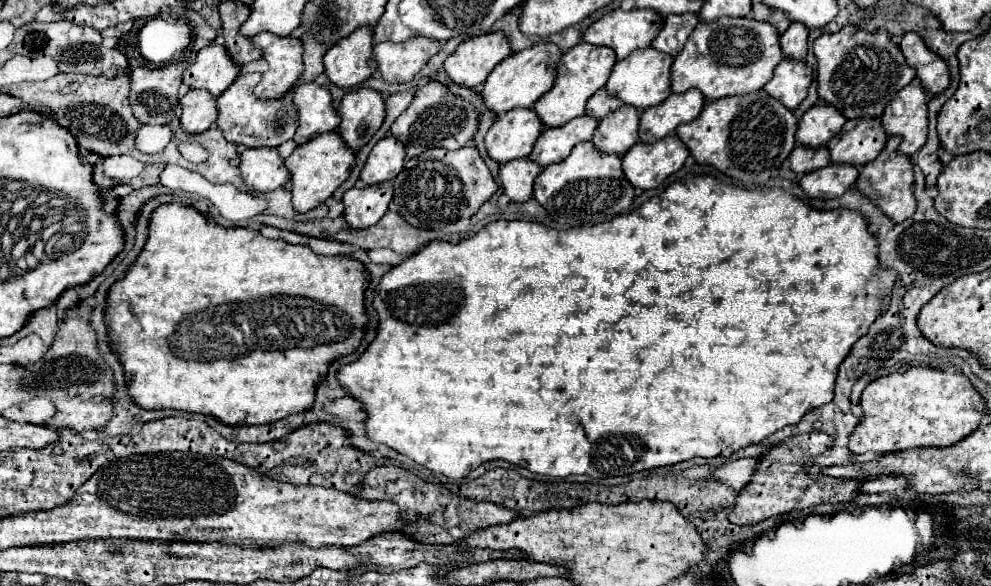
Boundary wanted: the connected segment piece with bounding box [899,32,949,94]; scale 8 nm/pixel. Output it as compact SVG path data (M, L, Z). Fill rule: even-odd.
M907 32L899 46L907 64L917 70L917 78L929 94L939 94L949 86L947 62L939 58L933 50L929 50L919 34Z

